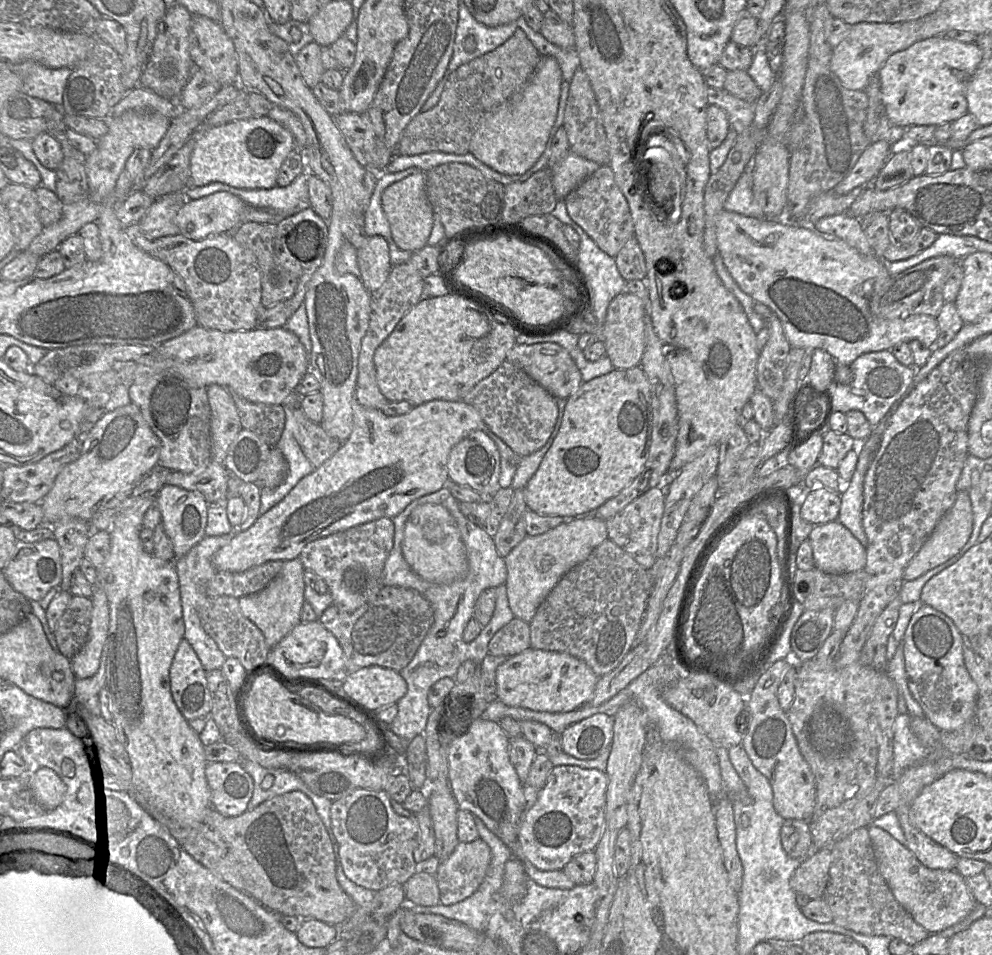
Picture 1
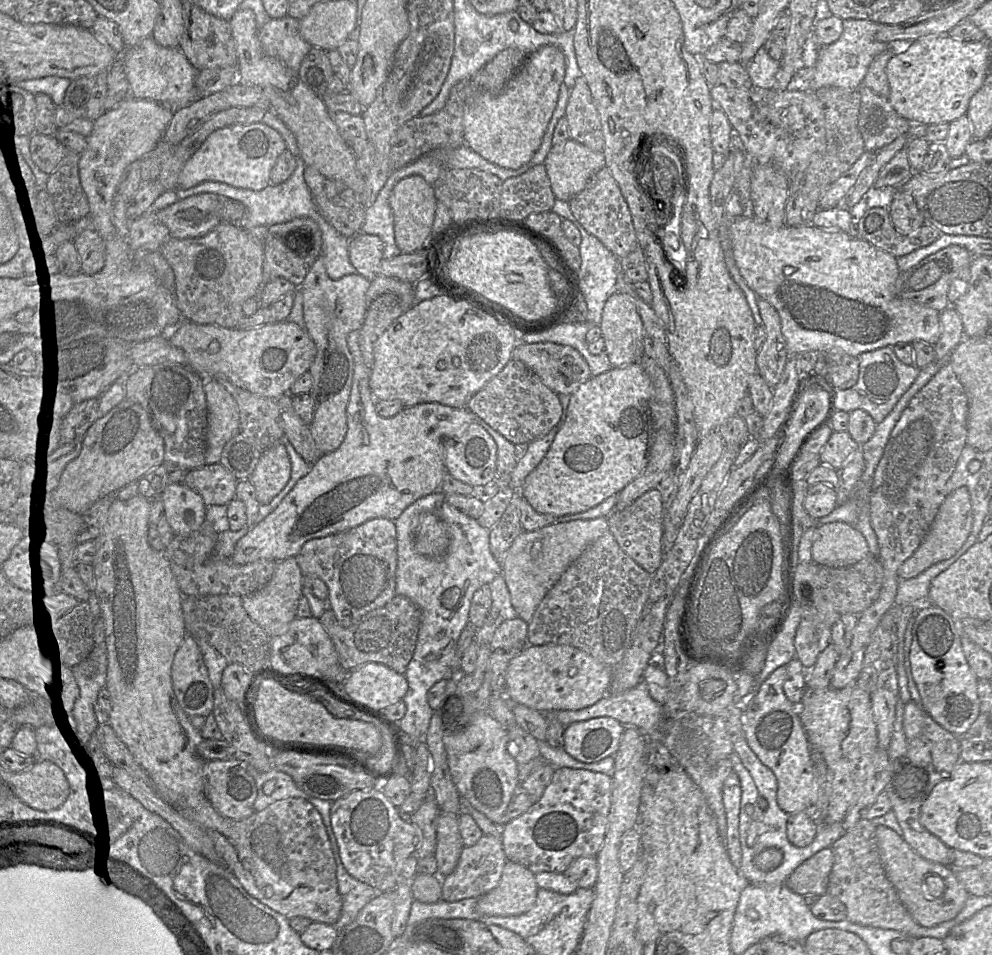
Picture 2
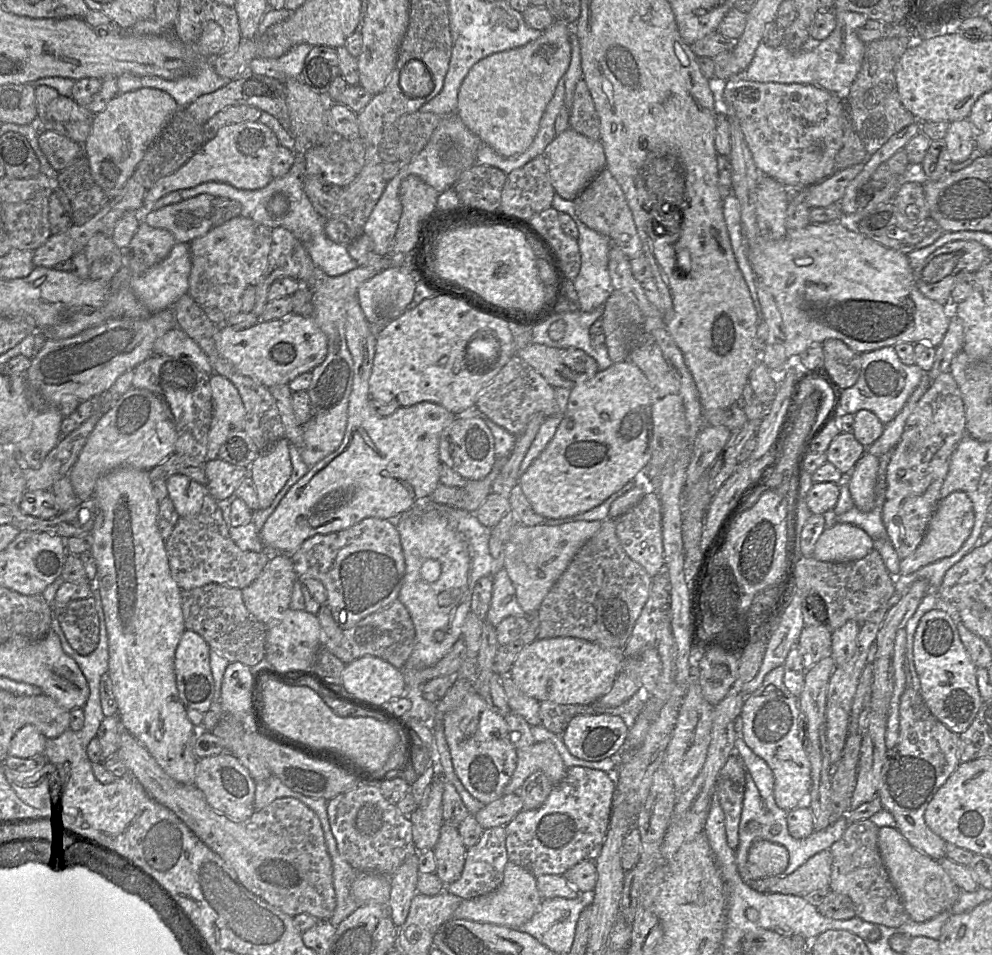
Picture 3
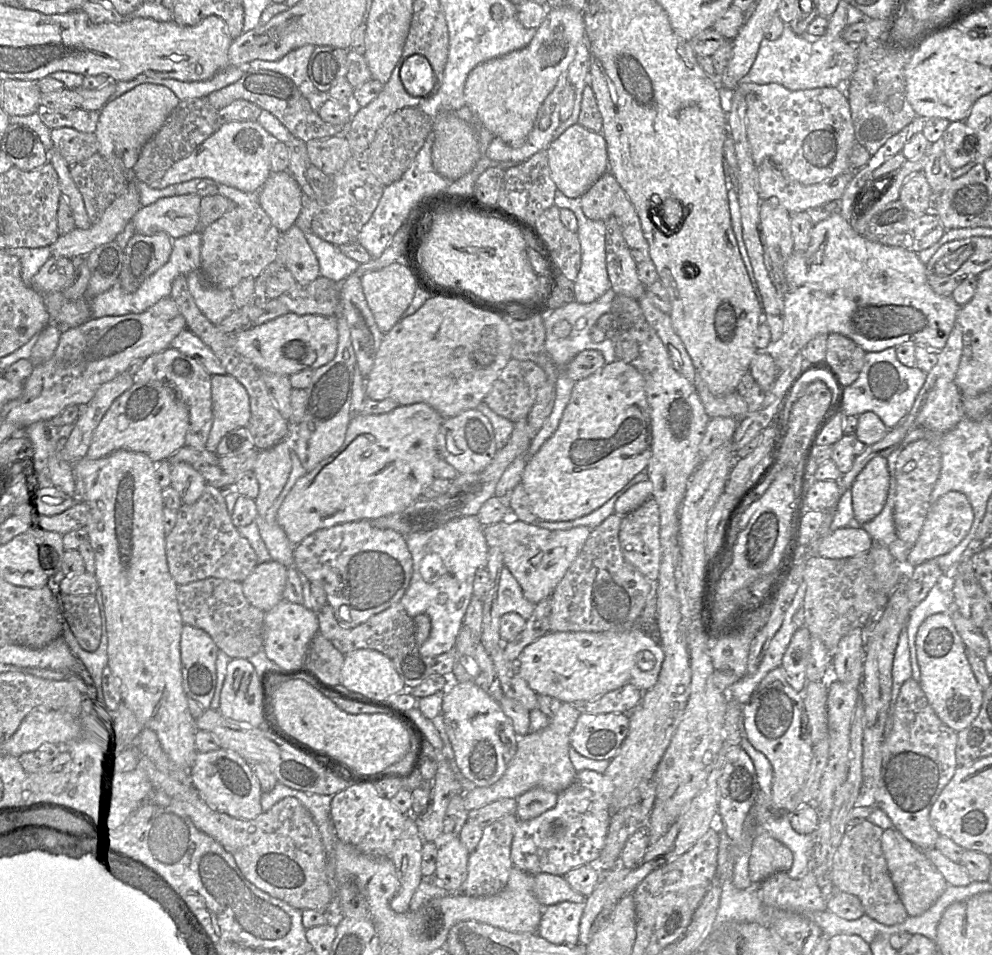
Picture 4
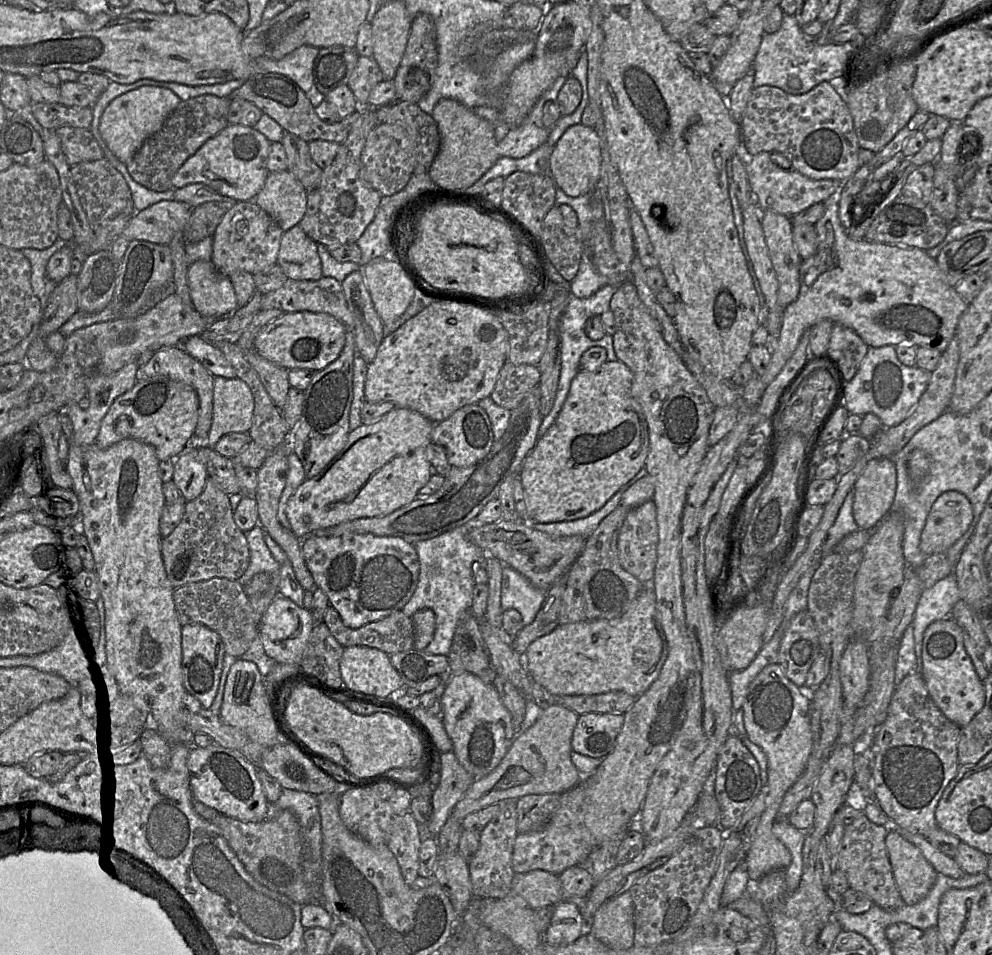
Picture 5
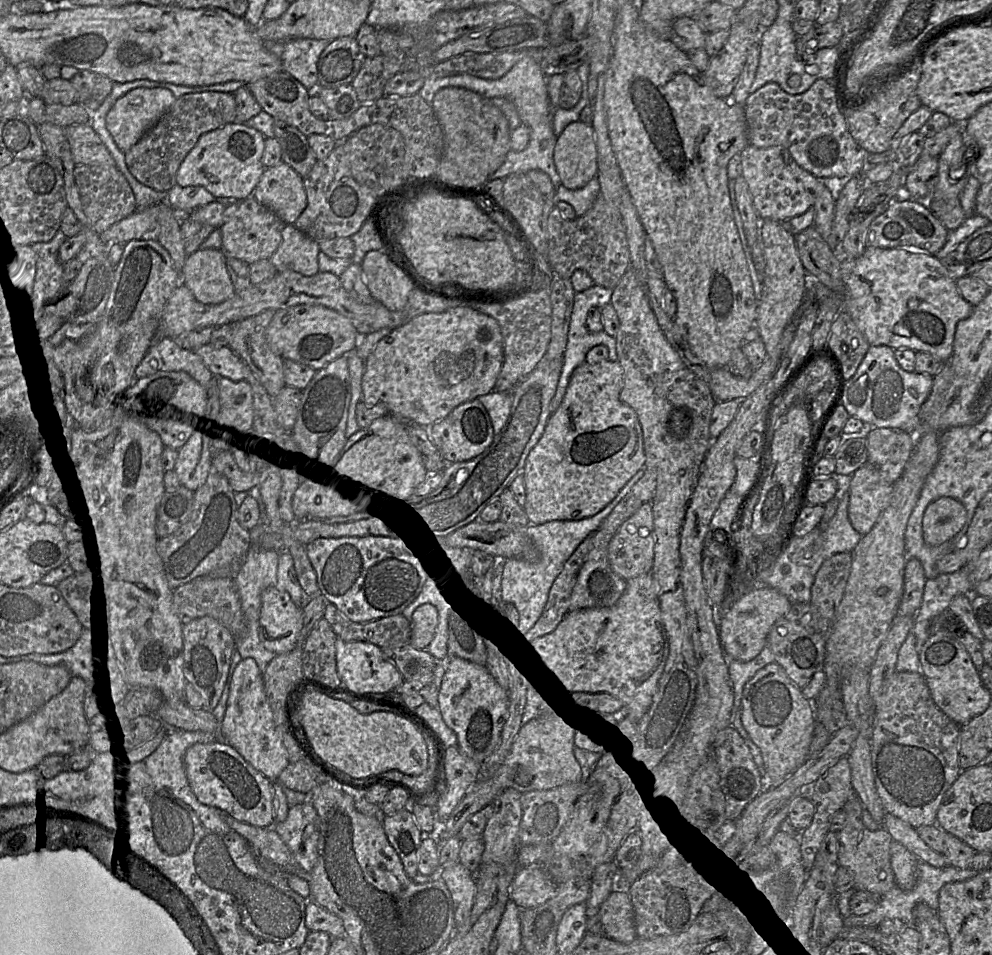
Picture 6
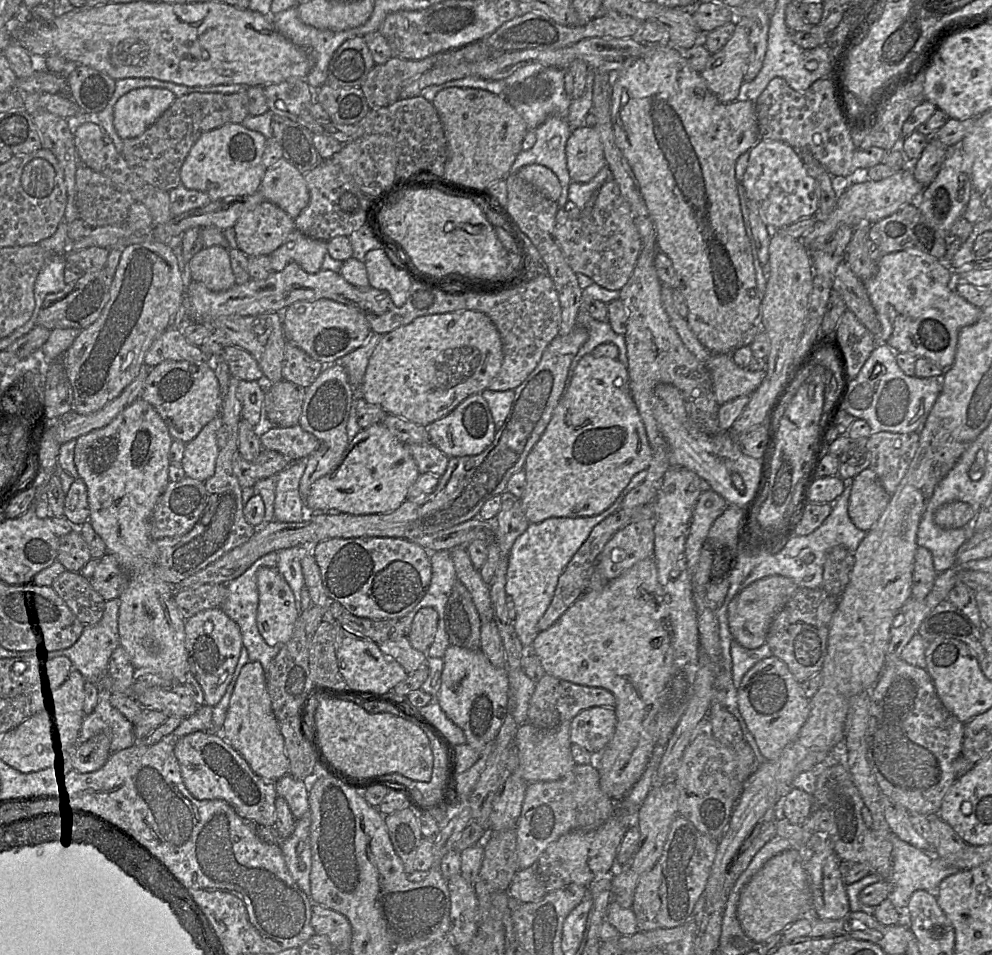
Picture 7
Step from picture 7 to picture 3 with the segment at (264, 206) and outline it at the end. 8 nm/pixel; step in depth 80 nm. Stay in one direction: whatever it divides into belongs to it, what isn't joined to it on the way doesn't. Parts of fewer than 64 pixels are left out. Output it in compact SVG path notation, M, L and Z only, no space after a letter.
M239 215L220 225L213 226L206 234L189 243L192 266L188 294L202 309L217 308L226 318L241 311L241 299L245 289L251 285L256 286L267 268L272 243L272 229Z

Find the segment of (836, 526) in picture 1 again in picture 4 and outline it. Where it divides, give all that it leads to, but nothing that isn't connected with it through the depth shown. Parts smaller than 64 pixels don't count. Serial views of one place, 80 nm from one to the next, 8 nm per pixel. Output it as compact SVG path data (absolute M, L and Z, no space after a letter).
M842 527L822 538L818 556L830 559L854 557L868 552L872 545L873 540L864 529Z

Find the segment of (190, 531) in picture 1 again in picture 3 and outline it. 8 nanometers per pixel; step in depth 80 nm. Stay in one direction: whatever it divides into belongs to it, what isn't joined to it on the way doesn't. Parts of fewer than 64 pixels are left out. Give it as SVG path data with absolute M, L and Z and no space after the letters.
M174 474L167 480L167 493L179 517L188 517L200 511L207 488L186 475Z

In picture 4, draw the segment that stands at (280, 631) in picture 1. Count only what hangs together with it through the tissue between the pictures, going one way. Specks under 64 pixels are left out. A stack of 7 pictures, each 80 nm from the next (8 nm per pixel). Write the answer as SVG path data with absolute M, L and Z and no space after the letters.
M277 561L258 564L242 582L242 591L248 602L268 612L283 599L287 567Z

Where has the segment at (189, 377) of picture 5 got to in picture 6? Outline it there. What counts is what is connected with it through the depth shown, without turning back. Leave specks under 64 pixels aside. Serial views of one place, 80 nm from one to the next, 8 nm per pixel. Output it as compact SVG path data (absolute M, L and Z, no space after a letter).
M164 337L161 341L159 341L156 345L152 346L149 351L146 353L145 357L141 361L141 363L136 368L136 381L138 379L147 378L149 375L156 371L185 371L189 375L191 375L194 379L196 379L201 385L207 388L209 395L211 397L211 416L213 420L215 420L215 431L216 431L216 420L219 415L219 393L215 387L215 380L213 378L213 374L208 369L208 367L203 362L203 359L195 353L193 350L188 350L180 347L174 339L169 337Z

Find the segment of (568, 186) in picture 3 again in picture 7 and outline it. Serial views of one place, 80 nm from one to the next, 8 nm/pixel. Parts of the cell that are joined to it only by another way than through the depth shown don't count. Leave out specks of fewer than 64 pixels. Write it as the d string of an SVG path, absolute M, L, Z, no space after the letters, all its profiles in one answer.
M594 127L573 130L565 145L565 155L571 182L587 183L605 165L599 133Z

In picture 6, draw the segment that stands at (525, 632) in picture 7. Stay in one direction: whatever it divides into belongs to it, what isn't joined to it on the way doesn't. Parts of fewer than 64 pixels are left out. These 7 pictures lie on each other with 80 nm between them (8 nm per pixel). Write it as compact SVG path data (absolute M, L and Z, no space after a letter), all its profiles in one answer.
M644 466L623 486L616 497L594 516L581 520L553 520L541 525L529 524L525 532L532 540L538 558L534 562L511 558L501 560L500 585L497 593L498 614L503 604L511 603L518 612L518 629L526 635L529 629L541 616L547 603L550 588L563 570L565 562L571 557L584 539L598 529L601 522L610 514L615 506L631 491L632 486L643 477Z

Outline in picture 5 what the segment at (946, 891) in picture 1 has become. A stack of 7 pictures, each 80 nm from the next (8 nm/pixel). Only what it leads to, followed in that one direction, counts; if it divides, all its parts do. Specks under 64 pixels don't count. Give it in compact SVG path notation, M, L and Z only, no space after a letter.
M890 829L885 838L895 883L906 905L922 900L934 885L938 872L915 845Z

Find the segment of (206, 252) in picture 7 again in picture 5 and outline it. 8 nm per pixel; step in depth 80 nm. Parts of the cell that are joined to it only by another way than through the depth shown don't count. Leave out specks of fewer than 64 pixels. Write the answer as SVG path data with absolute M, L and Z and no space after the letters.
M211 261L191 263L187 283L194 308L202 316L226 317L238 307L230 278L218 272Z

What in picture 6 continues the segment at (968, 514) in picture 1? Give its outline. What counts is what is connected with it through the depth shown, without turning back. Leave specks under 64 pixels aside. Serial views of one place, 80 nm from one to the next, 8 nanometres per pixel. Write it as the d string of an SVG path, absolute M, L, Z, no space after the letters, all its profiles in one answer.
M943 496L933 501L922 522L925 542L937 546L951 540L963 528L966 517L965 506L955 498Z

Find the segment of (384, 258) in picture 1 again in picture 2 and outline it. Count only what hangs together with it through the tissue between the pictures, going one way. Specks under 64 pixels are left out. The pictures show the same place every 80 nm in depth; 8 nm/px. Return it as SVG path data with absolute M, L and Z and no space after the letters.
M358 233L349 241L349 257L357 273L369 281L379 275L379 266L383 257L384 244L377 235Z

